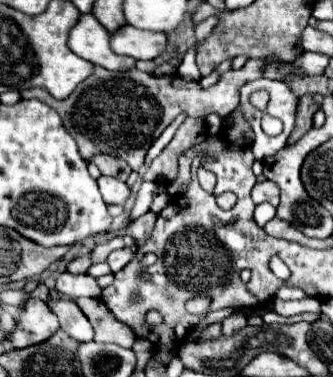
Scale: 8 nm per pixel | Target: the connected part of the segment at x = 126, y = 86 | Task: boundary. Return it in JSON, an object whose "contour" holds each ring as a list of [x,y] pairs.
{"contour":[[[277,57],[267,59],[249,59],[247,65],[239,71],[227,71],[209,89],[201,89],[197,81],[185,81],[179,75],[165,75],[155,77],[149,73],[139,71],[137,67],[129,71],[109,71],[103,67],[95,67],[93,73],[77,85],[77,89],[63,101],[49,95],[43,87],[33,87],[21,91],[23,99],[39,99],[45,105],[53,107],[61,119],[65,129],[75,137],[77,145],[81,147],[81,157],[91,159],[97,153],[107,153],[119,157],[131,165],[133,171],[145,161],[145,153],[151,143],[165,131],[165,127],[181,113],[191,117],[207,117],[211,113],[225,119],[233,113],[239,105],[239,89],[245,81],[259,79],[261,69],[267,61],[279,61]]]}

